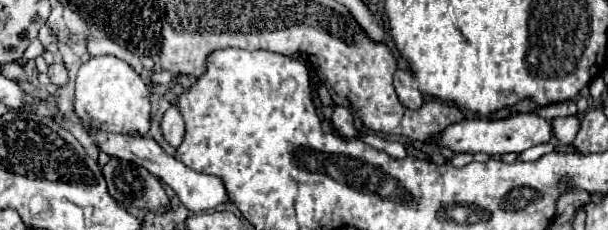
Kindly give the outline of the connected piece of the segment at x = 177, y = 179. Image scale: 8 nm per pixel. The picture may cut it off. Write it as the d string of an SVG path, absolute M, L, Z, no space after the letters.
M89 131L91 137L95 139L95 143L101 147L101 151L105 151L111 157L119 157L125 161L133 161L141 167L145 167L149 173L153 173L155 177L159 177L161 181L165 181L181 199L181 203L191 209L193 213L199 211L207 211L207 209L215 209L221 203L229 201L229 193L225 189L225 183L221 177L215 175L205 175L205 173L197 173L193 169L189 169L187 165L183 165L181 161L177 161L175 157L167 155L153 139L149 137L131 137L131 135L115 135L115 133L105 133L105 131Z

